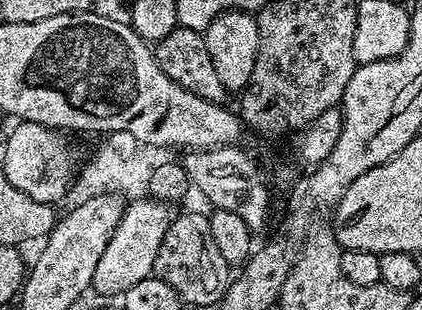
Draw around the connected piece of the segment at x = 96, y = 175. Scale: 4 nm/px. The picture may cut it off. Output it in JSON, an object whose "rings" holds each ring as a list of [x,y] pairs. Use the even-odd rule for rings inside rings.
{"rings":[[[126,132],[110,133],[102,141],[104,142],[95,157],[90,160],[88,158],[82,164],[73,184],[63,197],[61,205],[64,210],[79,207],[80,204],[86,203],[87,199],[97,195],[119,193],[125,197],[142,196],[148,192],[156,168],[175,159],[174,150],[145,143]]]}

